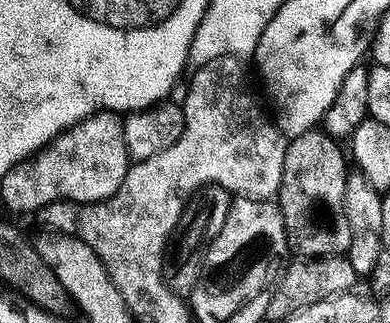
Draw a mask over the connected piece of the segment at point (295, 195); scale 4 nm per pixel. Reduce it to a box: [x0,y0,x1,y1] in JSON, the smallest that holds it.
[276,127,352,259]

